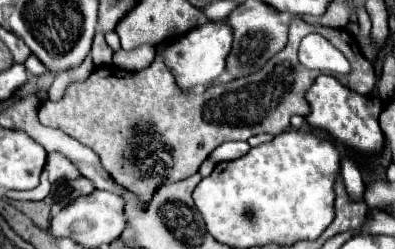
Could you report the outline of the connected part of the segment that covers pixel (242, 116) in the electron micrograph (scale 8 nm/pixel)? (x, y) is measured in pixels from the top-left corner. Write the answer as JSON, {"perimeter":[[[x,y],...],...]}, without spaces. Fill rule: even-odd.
{"perimeter":[[[295,20],[289,28],[287,46],[251,76],[237,78],[229,84],[215,84],[205,90],[181,90],[163,62],[163,50],[169,42],[161,42],[157,44],[157,56],[149,68],[127,72],[113,64],[109,64],[109,68],[101,66],[101,70],[95,70],[87,80],[69,84],[61,100],[43,102],[39,120],[43,126],[59,128],[91,146],[101,156],[103,168],[113,174],[121,186],[149,200],[159,186],[195,174],[201,162],[219,144],[227,140],[249,140],[249,136],[261,132],[277,136],[291,128],[293,114],[309,114],[305,92],[315,82],[315,72],[309,72],[297,60],[299,42],[309,32],[325,36],[351,62],[351,74],[341,76],[343,86],[363,96],[373,92],[377,80],[375,70],[347,30]]]}

